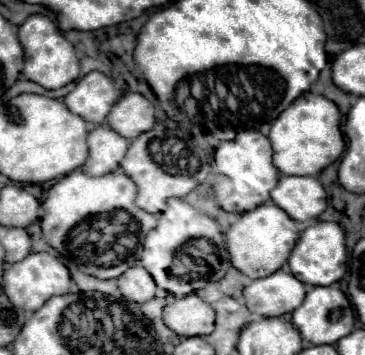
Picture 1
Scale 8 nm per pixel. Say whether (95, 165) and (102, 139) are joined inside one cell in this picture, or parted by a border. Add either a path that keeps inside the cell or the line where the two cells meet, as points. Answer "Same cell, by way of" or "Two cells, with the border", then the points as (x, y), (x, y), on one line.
Same cell, by way of (103, 151)

